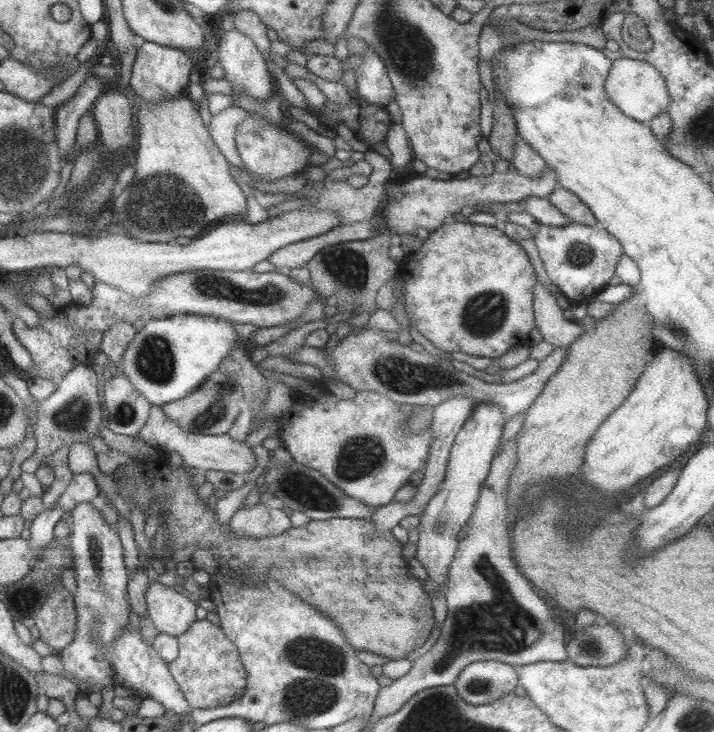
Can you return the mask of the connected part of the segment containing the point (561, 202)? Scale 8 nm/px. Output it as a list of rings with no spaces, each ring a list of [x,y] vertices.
[[[557,188],[552,191],[547,199],[558,208],[562,215],[568,217],[572,223],[585,224],[586,226],[597,226],[598,222],[590,208],[586,207],[584,203],[575,194],[572,194],[565,188]]]

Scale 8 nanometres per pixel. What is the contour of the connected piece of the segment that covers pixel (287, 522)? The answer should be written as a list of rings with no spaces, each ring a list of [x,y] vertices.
[[[256,503],[254,506],[244,506],[236,511],[229,522],[229,530],[240,539],[265,538],[278,536],[292,527],[291,518],[280,508],[271,508],[266,503]]]

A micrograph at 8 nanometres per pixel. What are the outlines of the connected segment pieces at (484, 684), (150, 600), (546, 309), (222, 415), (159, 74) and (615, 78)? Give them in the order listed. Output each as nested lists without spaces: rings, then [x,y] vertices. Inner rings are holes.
[[[479,660],[462,670],[454,686],[468,704],[490,704],[514,692],[520,683],[518,678],[518,668],[513,665],[495,660]]]
[[[154,582],[148,587],[145,599],[146,613],[160,633],[180,636],[197,621],[197,604],[188,596],[177,592],[174,587]]]
[[[538,281],[534,289],[533,311],[535,326],[543,340],[555,346],[554,350],[560,346],[572,345],[585,331],[575,320],[567,319],[563,315],[554,294]]]
[[[214,371],[202,386],[180,400],[174,400],[161,406],[166,417],[176,422],[184,432],[193,434],[224,435],[230,431],[232,424],[244,406],[242,387],[223,372]]]
[[[140,41],[129,83],[130,95],[140,97],[140,101],[156,103],[180,94],[188,86],[192,74],[192,58],[188,55],[188,52],[176,47]]]
[[[626,57],[612,62],[610,75],[606,79],[606,94],[609,99],[626,115],[638,122],[648,122],[663,112],[669,112],[671,101],[666,80],[652,64],[644,60],[634,60]]]

